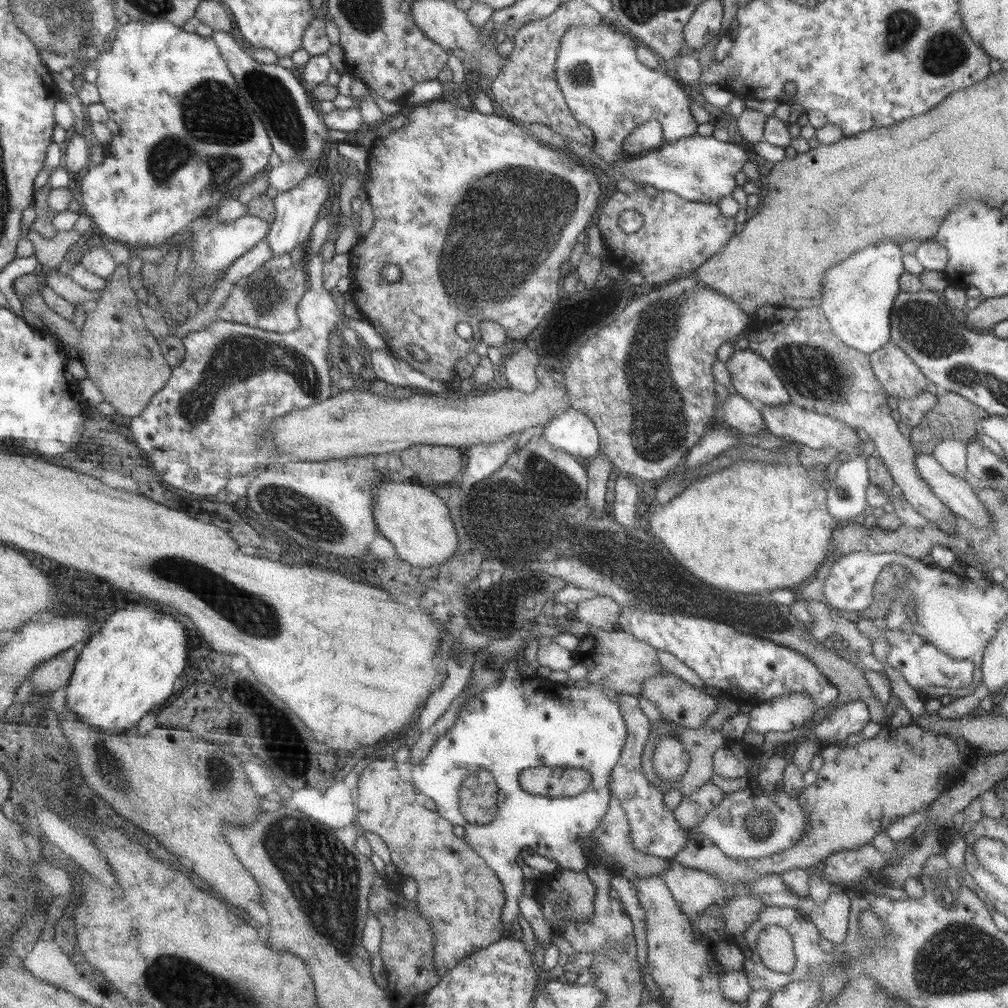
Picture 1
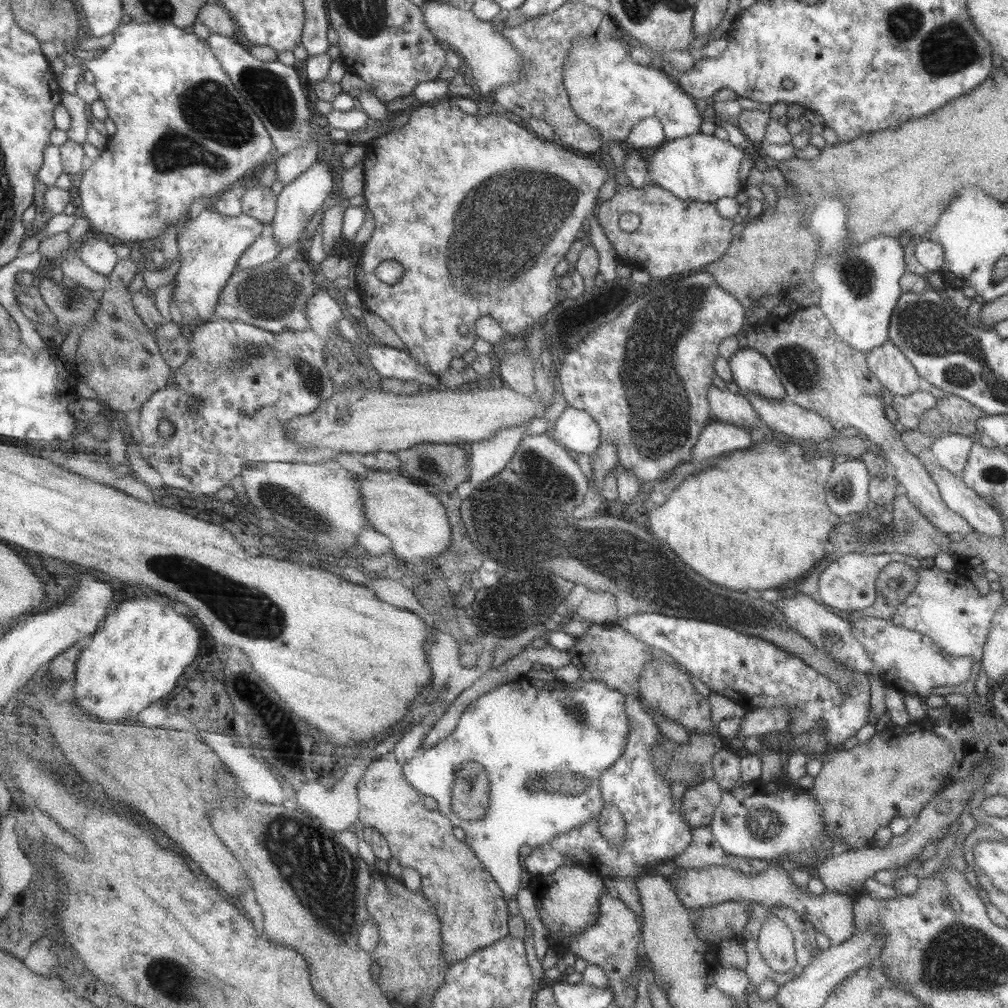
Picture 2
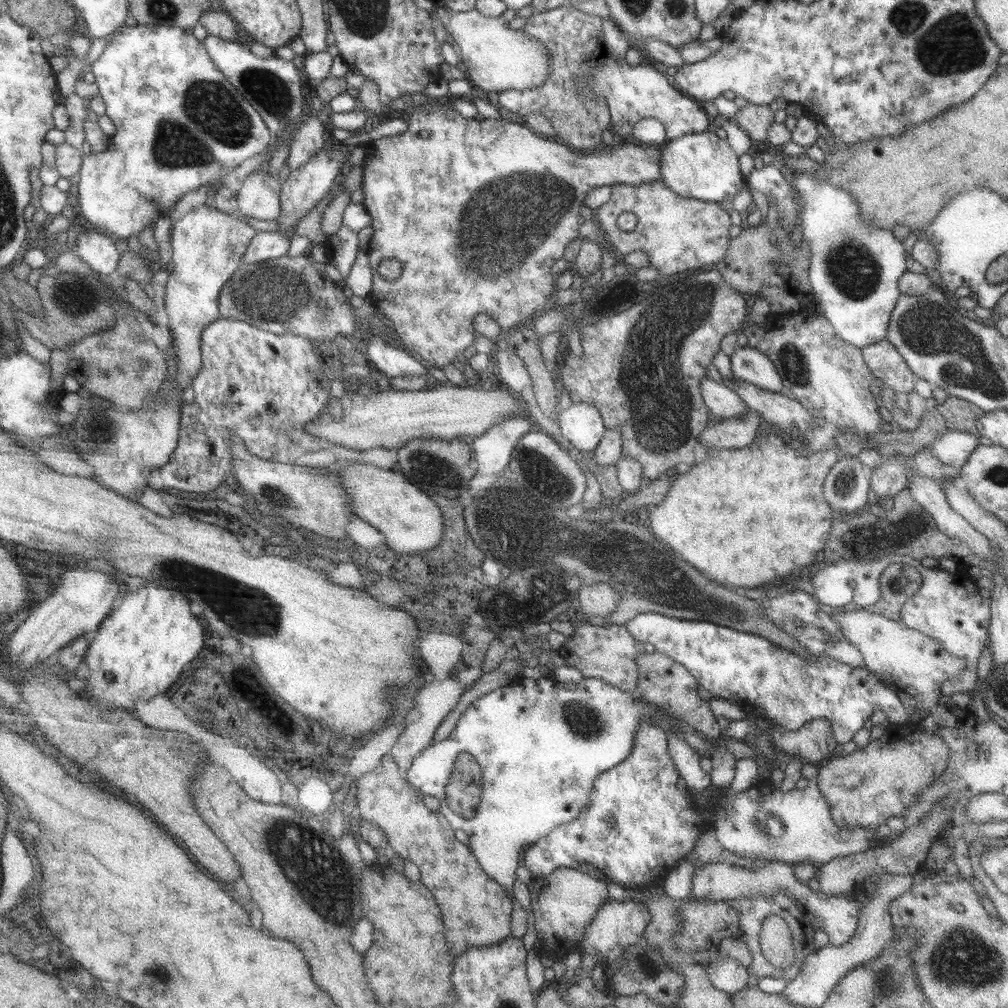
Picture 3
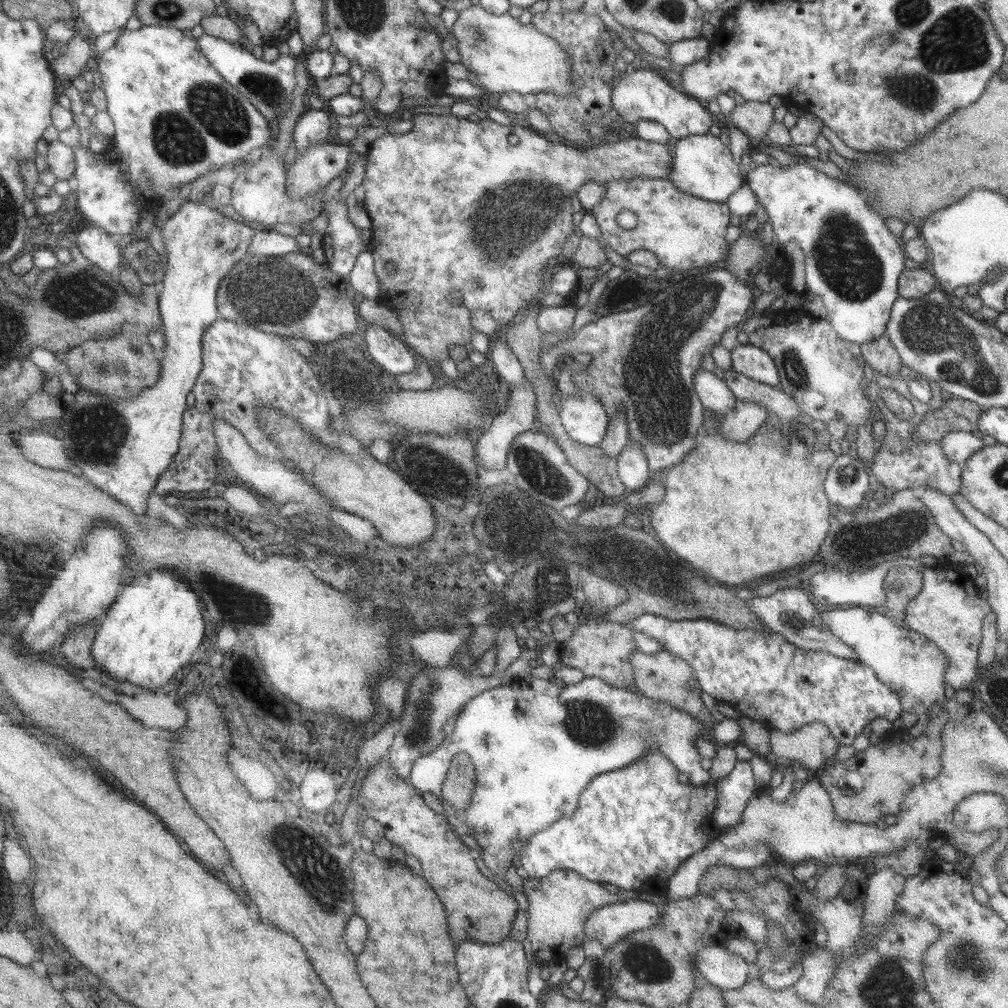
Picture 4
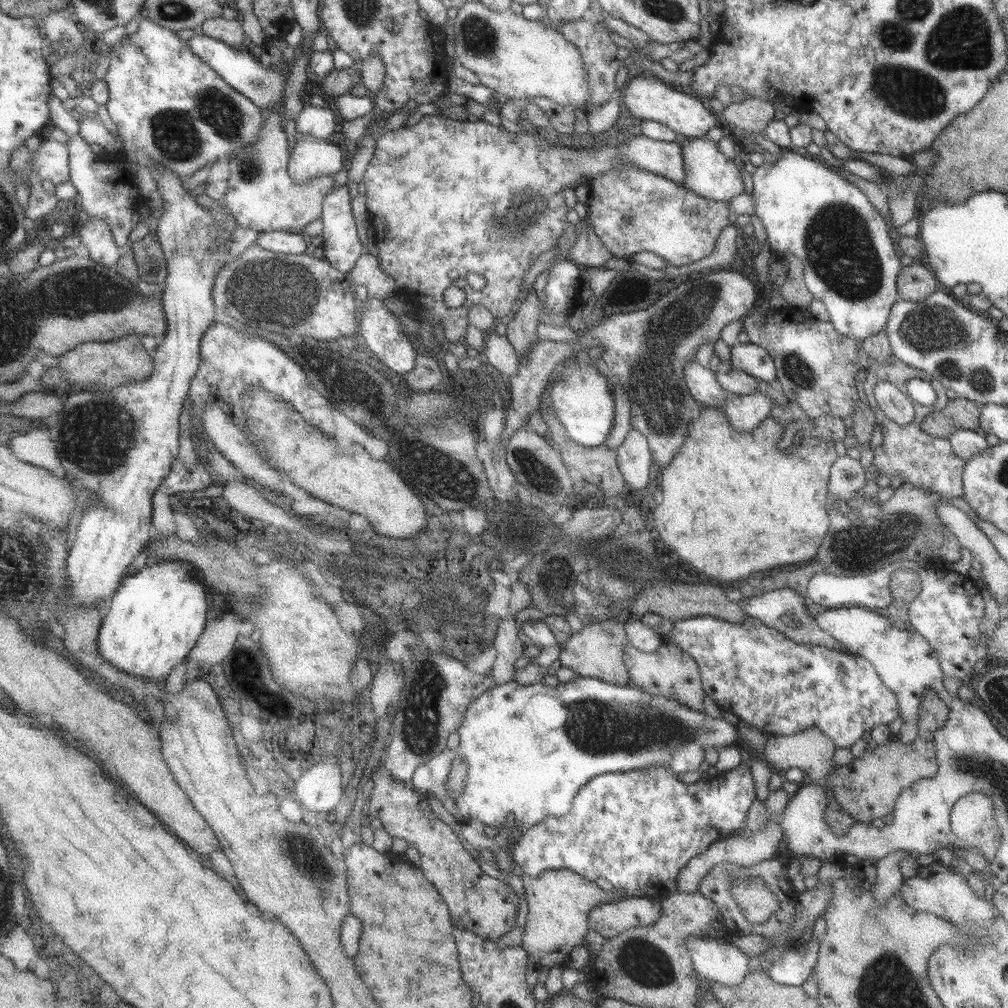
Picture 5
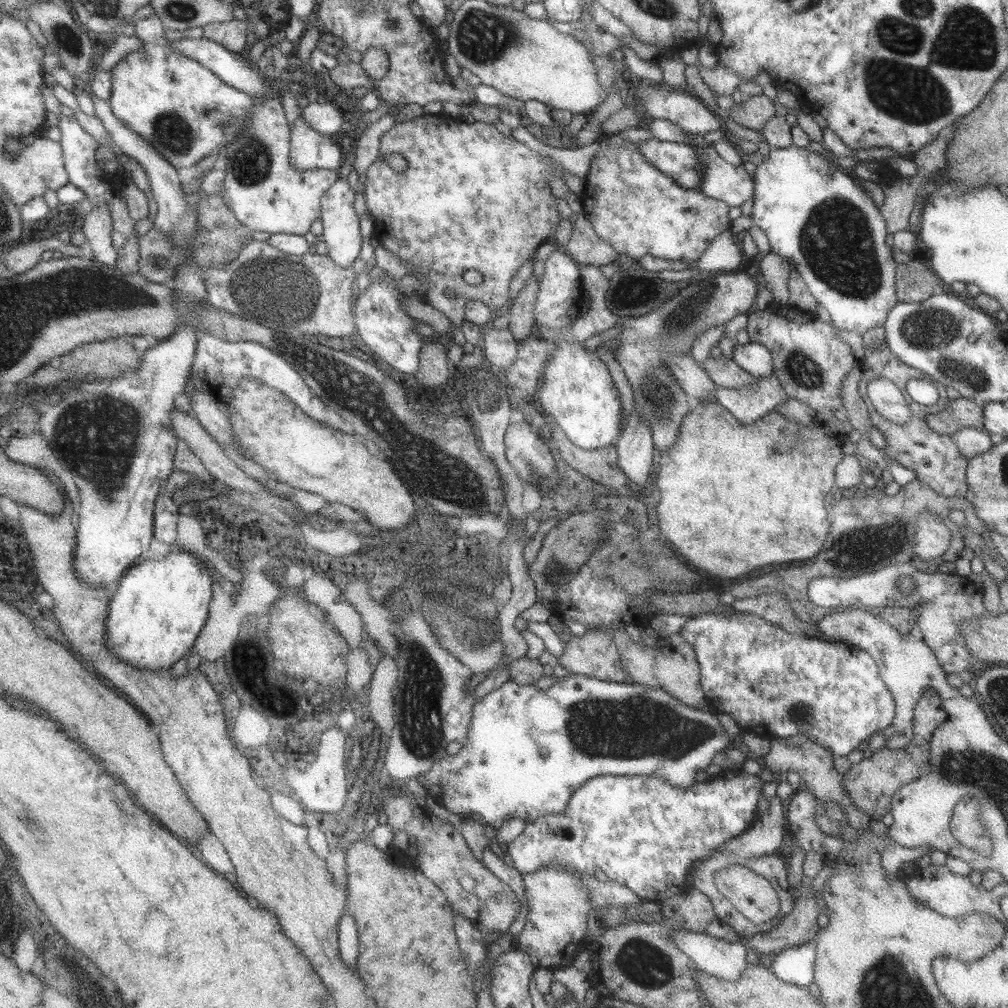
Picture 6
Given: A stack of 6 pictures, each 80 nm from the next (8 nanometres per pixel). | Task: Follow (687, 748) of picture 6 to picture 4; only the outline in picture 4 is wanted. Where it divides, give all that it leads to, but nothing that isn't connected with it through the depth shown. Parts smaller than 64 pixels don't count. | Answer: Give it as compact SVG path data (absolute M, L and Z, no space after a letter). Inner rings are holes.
M584 676L583 680L580 680L575 684L565 684L565 687L561 689L556 685L553 685L548 680L525 677L516 680L513 683L509 683L507 686L498 686L482 690L479 694L476 694L474 698L471 698L467 703L465 703L459 714L456 716L454 729L451 731L450 737L448 738L445 736L445 738L432 750L432 752L422 754L419 758L416 758L413 761L410 773L407 776L407 781L420 793L432 792L433 796L436 796L440 800L440 804L442 805L442 814L451 827L455 827L464 833L466 833L468 828L473 828L475 842L481 849L480 852L476 853L476 855L483 860L484 869L489 868L493 875L497 874L497 876L500 876L503 879L505 868L511 865L513 860L516 860L515 855L518 845L534 836L534 834L537 834L539 830L547 828L552 822L555 822L564 816L571 816L578 805L579 795L583 792L583 789L589 784L589 781L592 778L595 778L595 776L604 772L623 768L651 749L659 749L660 753L663 754L665 758L668 758L668 761L671 762L678 772L681 772L681 774L687 774L688 784L693 786L705 786L706 784L709 784L711 781L710 771L703 770L701 765L699 765L699 760L701 758L695 750L695 745L693 743L697 736L704 740L709 740L711 743L718 746L732 746L739 741L741 736L741 727L737 720L732 718L724 718L721 721L717 721L713 726L702 726L702 724L700 724L698 720L695 720L691 714L672 708L668 703L655 702L636 691L629 691L620 689L616 686L611 686L597 677ZM457 753L467 753L469 758L472 760L472 764L476 770L476 785L468 808L465 810L454 811L440 795L440 788L442 782L445 780L450 760L452 759L452 756L455 756Z

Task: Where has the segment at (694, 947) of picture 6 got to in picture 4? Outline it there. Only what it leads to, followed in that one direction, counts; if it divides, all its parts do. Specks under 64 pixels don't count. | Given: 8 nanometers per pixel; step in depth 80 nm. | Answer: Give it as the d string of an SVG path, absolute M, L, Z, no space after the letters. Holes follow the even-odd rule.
M722 942L700 948L692 963L708 983L720 990L739 988L747 980L748 963L725 950Z

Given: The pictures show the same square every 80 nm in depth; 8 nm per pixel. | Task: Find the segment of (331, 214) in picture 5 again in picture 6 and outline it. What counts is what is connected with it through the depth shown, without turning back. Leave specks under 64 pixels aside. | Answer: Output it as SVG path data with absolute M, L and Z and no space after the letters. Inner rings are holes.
M345 178L335 179L335 182L325 191L320 200L320 218L322 224L323 242L325 243L326 255L341 267L351 267L352 262L359 256L361 246L360 229L358 226L359 216L353 209L353 192L349 188Z

